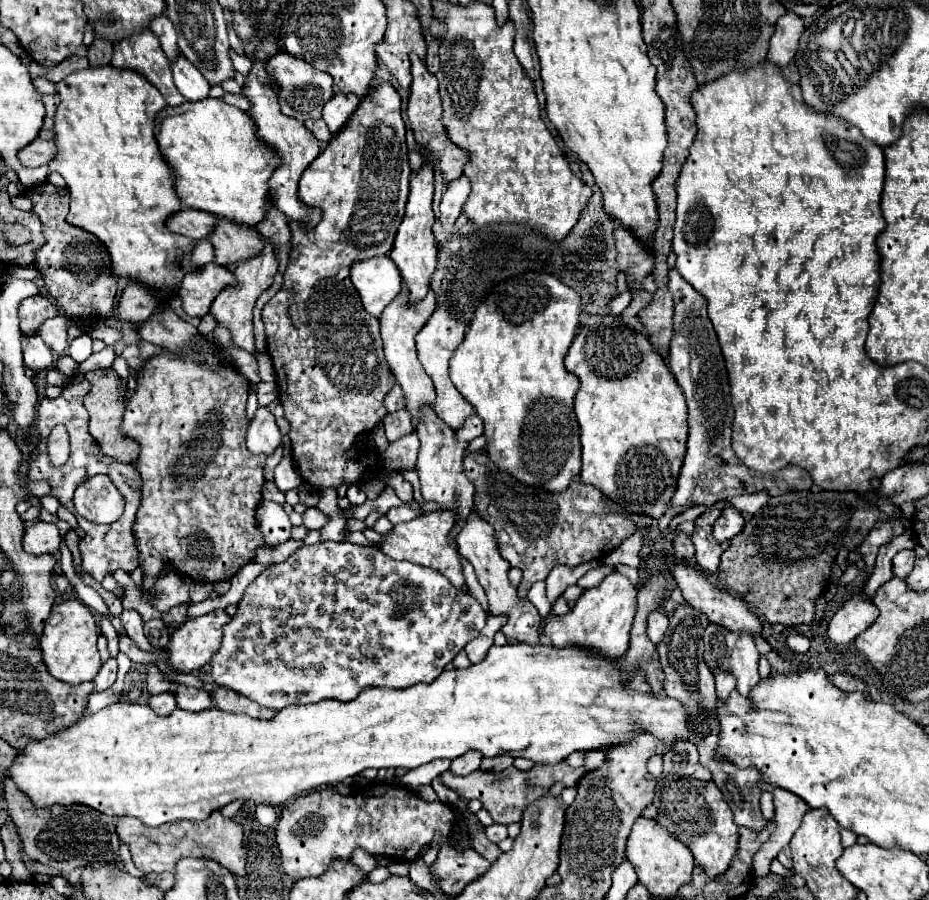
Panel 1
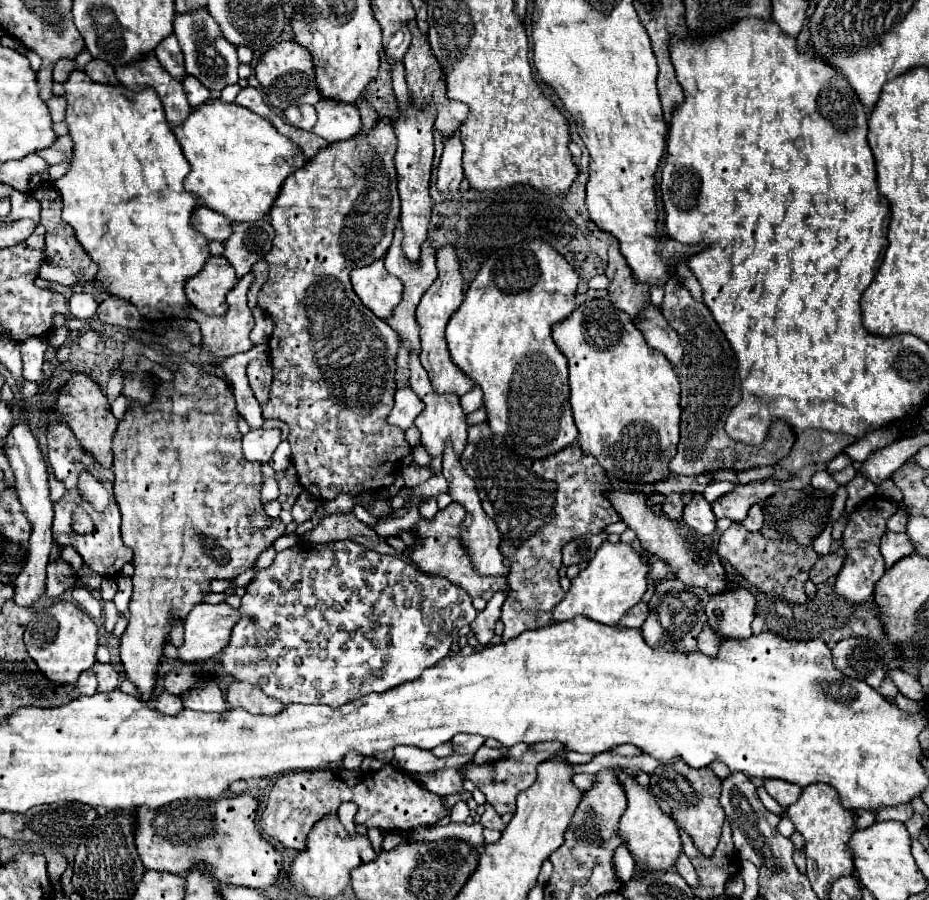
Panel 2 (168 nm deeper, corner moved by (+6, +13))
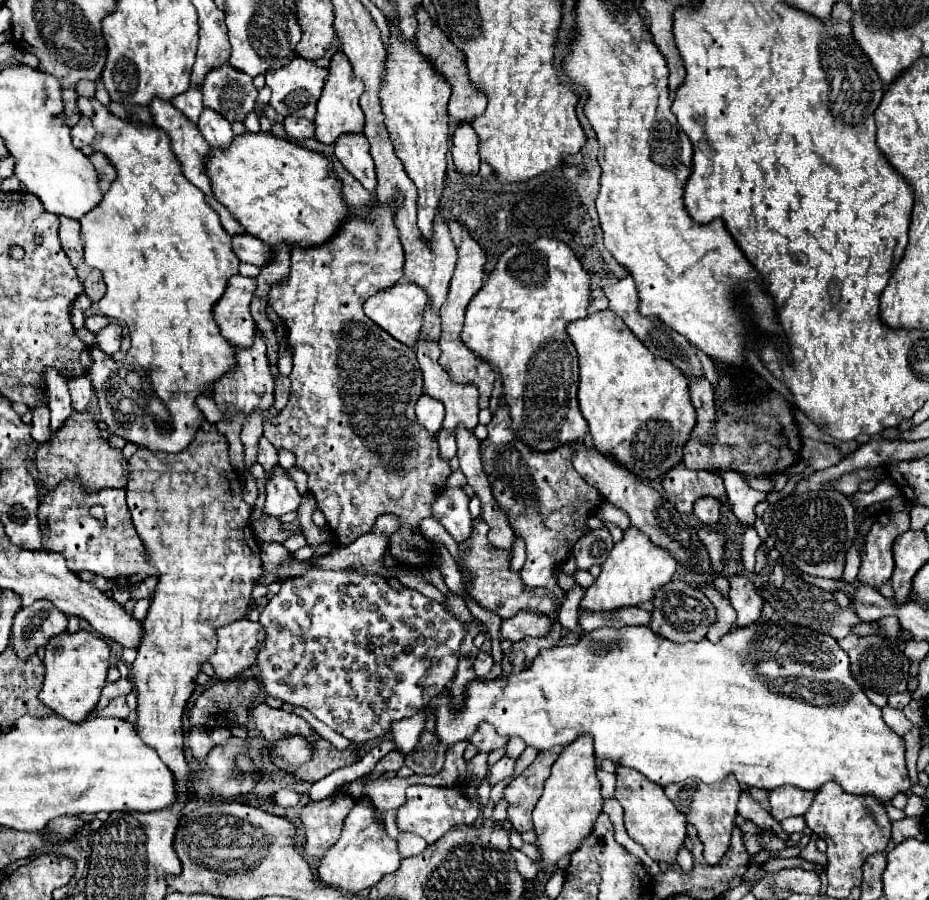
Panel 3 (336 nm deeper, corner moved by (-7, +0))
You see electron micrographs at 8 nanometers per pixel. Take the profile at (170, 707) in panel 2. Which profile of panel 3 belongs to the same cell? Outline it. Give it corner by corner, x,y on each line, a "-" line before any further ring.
192,726
188,732
188,746
190,746
194,758
204,758
212,746
212,740
206,734
206,730
202,730
200,726

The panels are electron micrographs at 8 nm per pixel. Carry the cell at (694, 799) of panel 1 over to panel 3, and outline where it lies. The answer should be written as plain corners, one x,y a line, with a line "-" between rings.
730,776
730,778
726,778
722,782
714,782
714,784
704,784
698,780
680,782
680,784
666,786
664,792
676,804
676,808
682,810
686,820
696,826
698,838
704,844
704,860
708,864
718,864
730,846
730,836
732,836
732,828
734,828
734,820
736,820
736,804
740,798
740,784
736,782
736,778

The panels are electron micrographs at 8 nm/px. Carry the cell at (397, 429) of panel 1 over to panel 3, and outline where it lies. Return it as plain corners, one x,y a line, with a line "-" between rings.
422,394
416,402
416,422
422,424
430,434
436,434
444,420
444,406
442,402
432,400
430,396

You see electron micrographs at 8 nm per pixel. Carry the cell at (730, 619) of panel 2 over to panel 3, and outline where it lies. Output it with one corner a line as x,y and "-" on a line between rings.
728,576
728,580
730,580
728,600
738,614
736,626
752,626
754,622
758,622
762,614
764,606
762,596
754,588
754,584
744,576

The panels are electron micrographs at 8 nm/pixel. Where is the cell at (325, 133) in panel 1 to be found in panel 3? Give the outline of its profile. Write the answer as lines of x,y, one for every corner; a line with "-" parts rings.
294,116
294,118
286,118
284,124
286,124
286,132
288,132
292,138
296,138
296,140
314,138
314,130
316,130
316,126
314,126
312,120

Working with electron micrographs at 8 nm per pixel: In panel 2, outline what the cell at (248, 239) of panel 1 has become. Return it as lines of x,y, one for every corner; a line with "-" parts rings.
267,219
255,223
233,223
233,235
225,241
225,259
235,267
237,277
243,277
251,267
269,253
275,229

